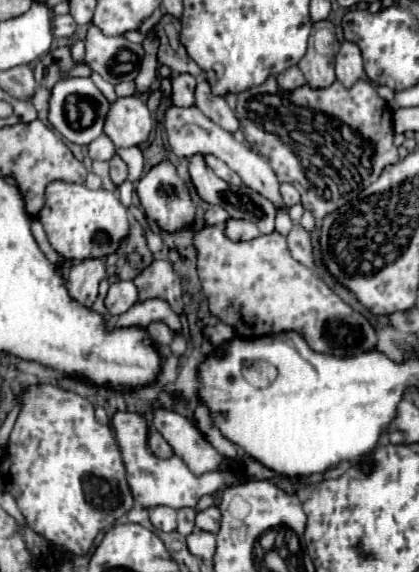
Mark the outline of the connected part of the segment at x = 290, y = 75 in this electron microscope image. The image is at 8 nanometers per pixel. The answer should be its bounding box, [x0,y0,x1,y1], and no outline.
[277,67,305,91]

